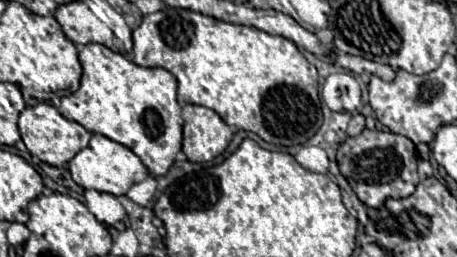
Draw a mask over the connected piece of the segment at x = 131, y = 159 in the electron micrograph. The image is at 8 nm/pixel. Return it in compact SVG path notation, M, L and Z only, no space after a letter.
M92 134L90 144L80 150L68 164L68 170L72 174L72 180L86 188L86 190L98 190L114 196L124 196L134 184L142 182L148 176L148 170L140 162L140 158L126 146L102 136L102 134Z

